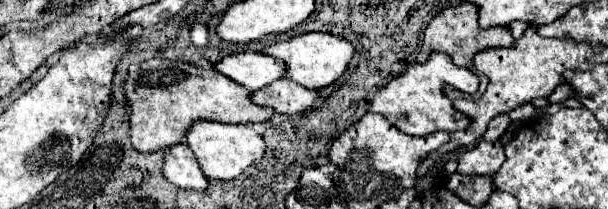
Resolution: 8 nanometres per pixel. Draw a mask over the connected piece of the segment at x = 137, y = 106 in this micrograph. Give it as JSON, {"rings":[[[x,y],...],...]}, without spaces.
{"rings":[[[161,58],[129,66],[125,96],[131,104],[131,140],[139,152],[157,152],[185,142],[189,128],[197,120],[257,124],[275,116],[273,108],[257,106],[253,102],[251,90],[241,84],[233,84],[233,80],[227,80],[221,72]]]}

